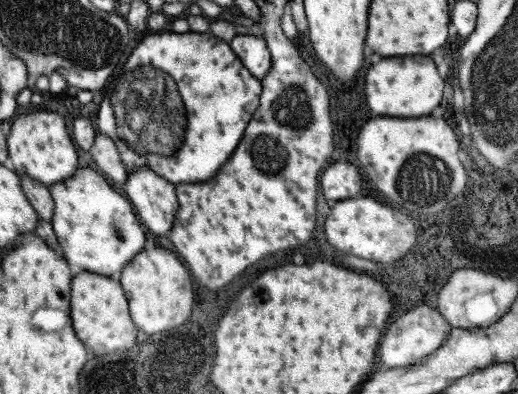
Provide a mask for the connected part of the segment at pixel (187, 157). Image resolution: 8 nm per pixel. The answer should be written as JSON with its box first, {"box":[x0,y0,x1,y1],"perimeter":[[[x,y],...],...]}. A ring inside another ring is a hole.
{"box":[94,30,261,186],"perimeter":[[[164,30],[148,31],[145,34],[148,36],[144,36],[138,42],[138,46],[134,47],[122,67],[122,72],[150,64],[166,72],[176,82],[180,98],[186,108],[184,142],[171,157],[161,157],[157,154],[140,156],[116,136],[114,114],[110,108],[109,98],[104,98],[100,102],[94,122],[96,132],[108,135],[114,141],[120,160],[128,173],[137,168],[148,167],[173,186],[208,180],[226,162],[226,158],[232,154],[238,140],[242,138],[244,126],[258,106],[261,82],[244,68],[240,59],[231,52],[228,42],[210,32],[197,33],[188,30],[168,34],[168,31]]]}

